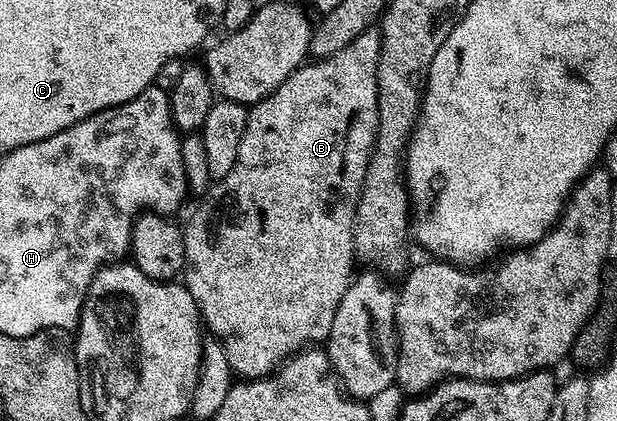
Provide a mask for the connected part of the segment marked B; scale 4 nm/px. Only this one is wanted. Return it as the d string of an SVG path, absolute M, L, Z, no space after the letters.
M373 28L362 32L362 36L358 36L358 40L354 40L354 44L350 44L346 48L342 48L342 52L336 52L334 56L329 58L321 58L319 60L309 61L303 66L299 66L290 76L286 76L286 80L282 80L280 85L273 94L266 96L248 111L248 119L246 120L246 128L242 132L242 144L238 144L238 160L234 160L234 168L230 168L230 172L226 172L226 176L219 179L203 195L200 207L192 214L188 226L183 227L184 247L186 248L186 260L184 261L184 273L182 275L182 284L190 292L190 296L194 296L196 306L200 310L200 316L203 325L212 332L211 337L215 341L222 344L222 348L226 348L226 360L230 360L230 368L233 375L239 376L244 380L255 380L257 378L267 378L277 368L284 365L293 354L299 354L309 344L320 344L327 339L330 328L334 324L334 312L338 312L338 304L342 304L342 296L346 296L348 286L354 277L354 269L352 270L352 262L357 261L356 249L354 248L354 236L352 229L354 228L354 220L356 219L356 209L358 208L358 200L362 192L362 184L366 180L366 168L368 161L372 155L372 145L376 142L376 129L378 128L378 60L380 59L380 32L379 29Z

